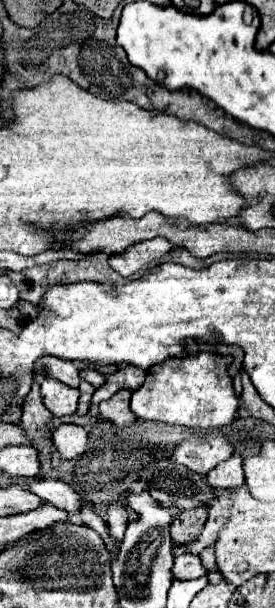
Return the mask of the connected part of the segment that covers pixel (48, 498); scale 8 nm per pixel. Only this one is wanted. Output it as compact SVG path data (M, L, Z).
M25 478L25 486L27 490L31 490L33 494L37 494L41 500L55 504L57 508L65 508L65 512L69 512L69 516L79 514L81 510L81 498L79 494L65 482L61 480L53 480L53 478Z

